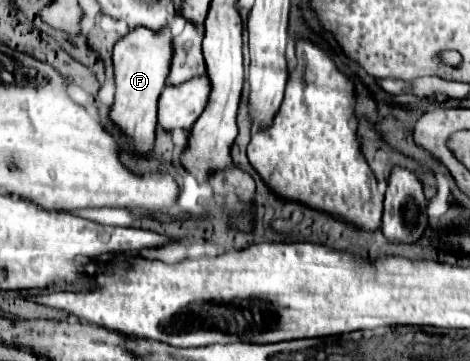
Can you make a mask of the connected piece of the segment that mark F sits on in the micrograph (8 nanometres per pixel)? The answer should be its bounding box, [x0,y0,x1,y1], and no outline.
[110,23,172,157]

